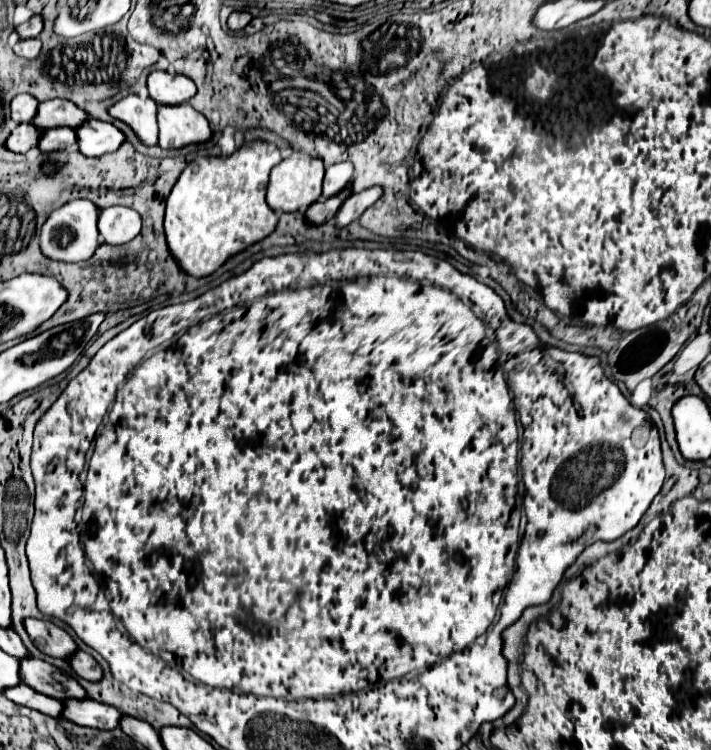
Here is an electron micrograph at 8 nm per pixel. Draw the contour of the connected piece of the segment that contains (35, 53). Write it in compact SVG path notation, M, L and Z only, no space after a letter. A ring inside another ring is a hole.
M28 39L28 41L18 41L14 45L14 53L18 57L24 57L24 59L38 59L40 57L40 49L42 49L42 43L38 39Z

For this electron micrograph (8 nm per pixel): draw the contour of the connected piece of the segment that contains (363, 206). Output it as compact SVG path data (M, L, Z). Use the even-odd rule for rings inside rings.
M372 187L372 189L366 189L362 193L356 193L356 195L350 195L342 207L338 209L336 217L334 217L334 225L338 229L344 229L346 225L350 225L352 221L356 221L376 199L380 199L380 193L382 189L380 187Z

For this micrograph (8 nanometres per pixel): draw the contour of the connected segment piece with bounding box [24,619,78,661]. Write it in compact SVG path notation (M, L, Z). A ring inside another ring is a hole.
M26 619L24 625L26 625L26 631L32 637L34 645L42 653L48 653L50 657L58 657L58 659L66 659L68 661L78 651L74 639L64 629L56 627L50 621Z

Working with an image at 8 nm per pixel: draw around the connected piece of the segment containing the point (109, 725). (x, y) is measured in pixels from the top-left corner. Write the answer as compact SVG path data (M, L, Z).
M94 699L64 701L64 719L70 719L82 727L112 731L118 727L120 717L122 717L122 713L118 709L114 709L110 705L102 705Z

